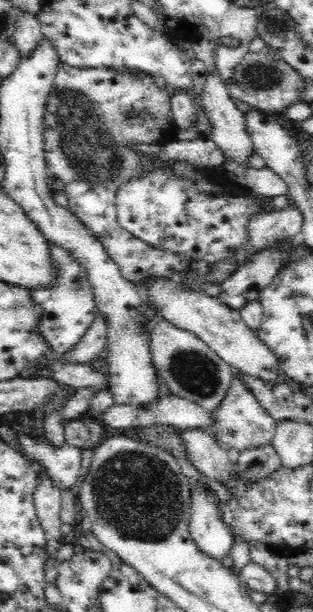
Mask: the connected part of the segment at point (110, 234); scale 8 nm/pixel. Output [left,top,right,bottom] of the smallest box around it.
[43,63,190,287]

